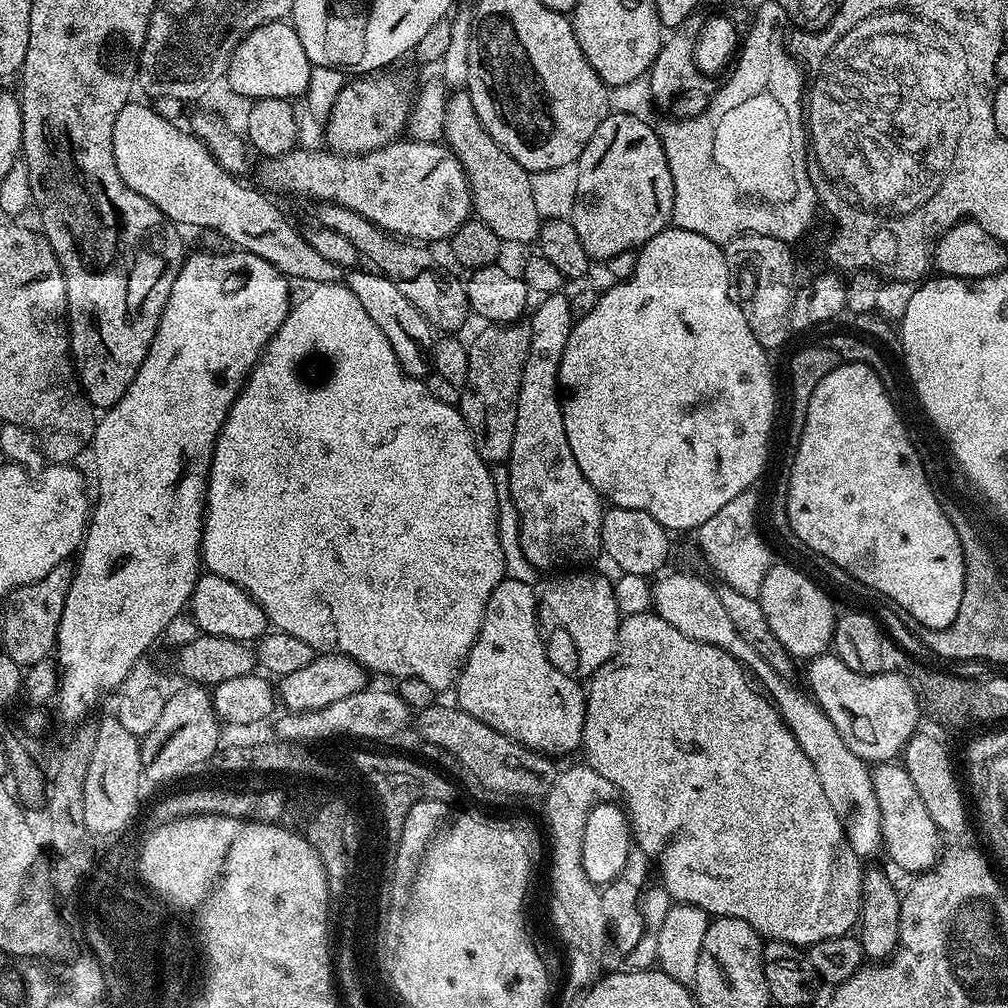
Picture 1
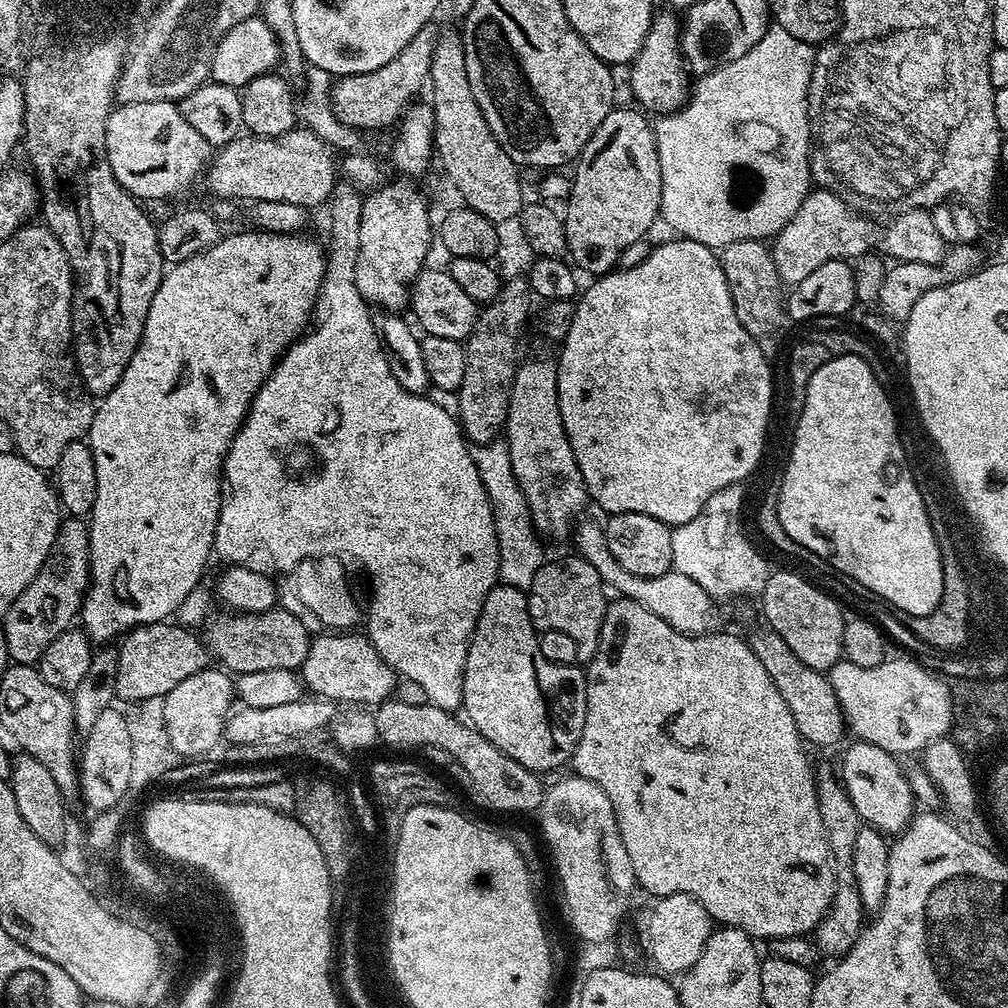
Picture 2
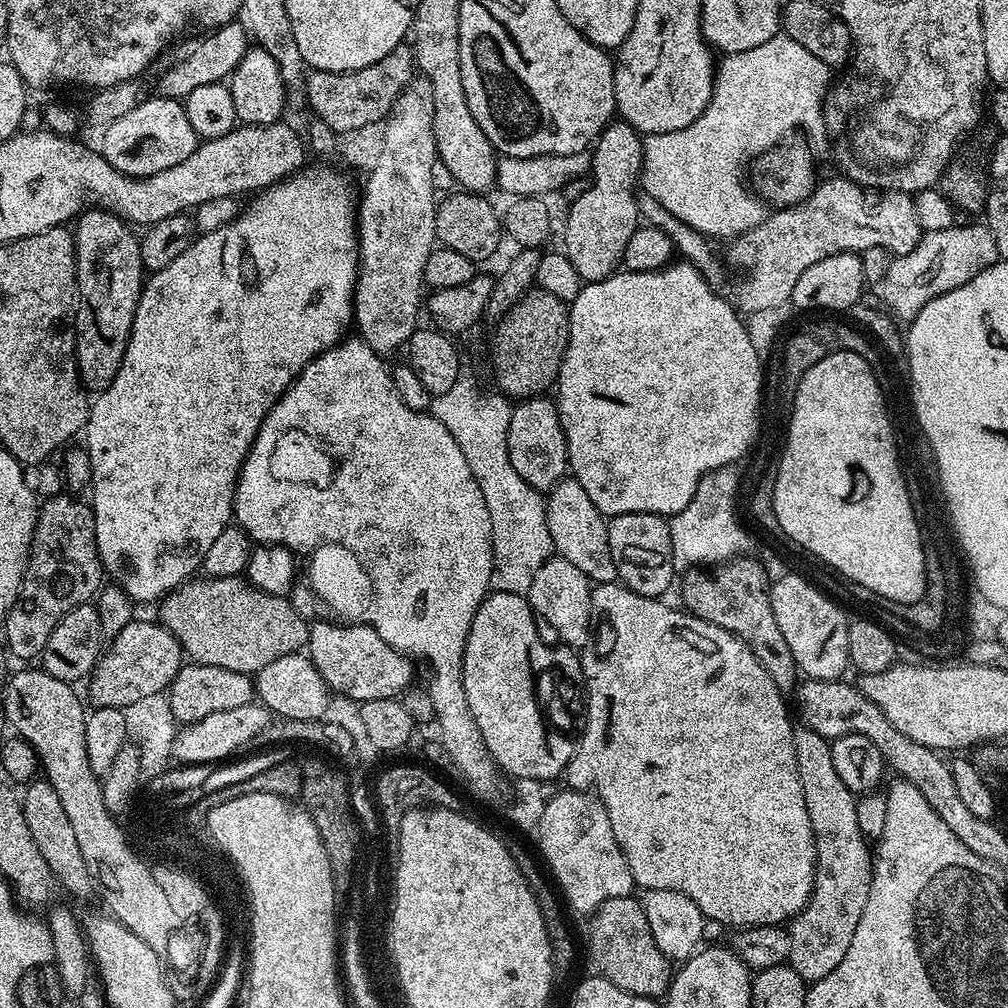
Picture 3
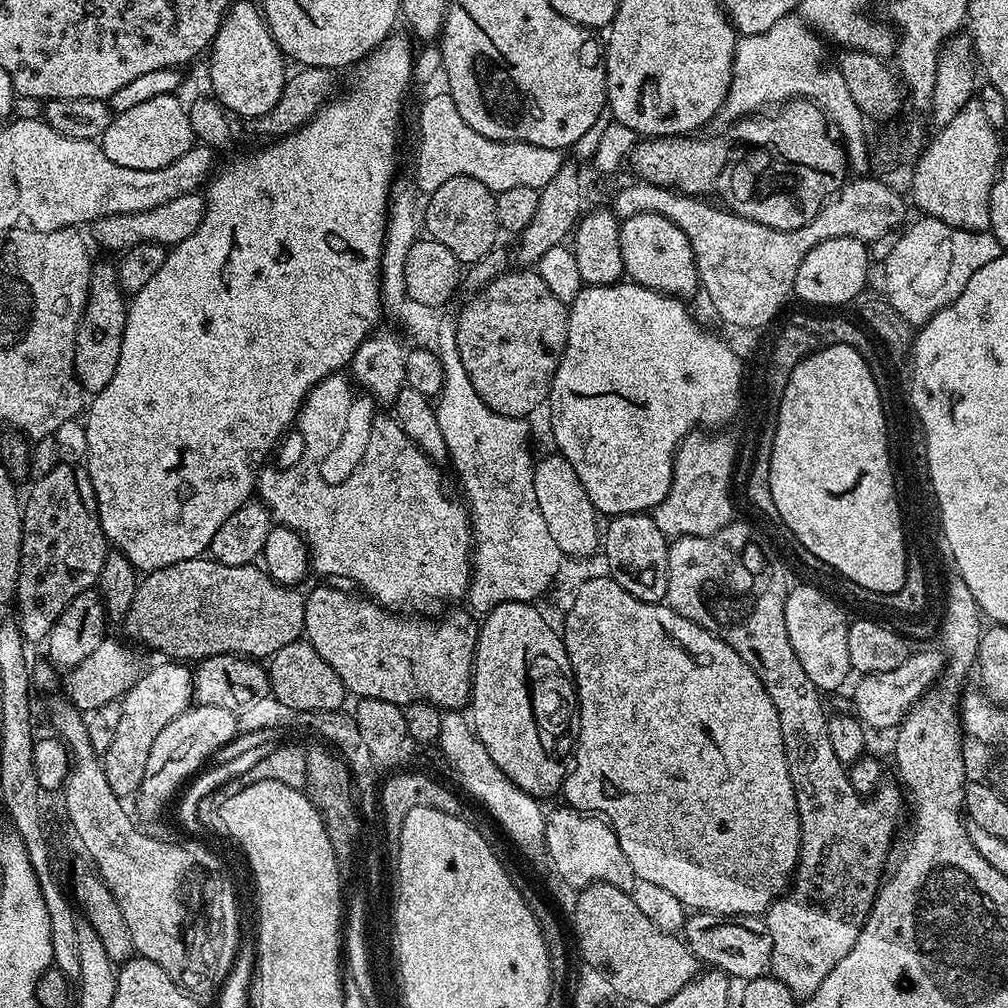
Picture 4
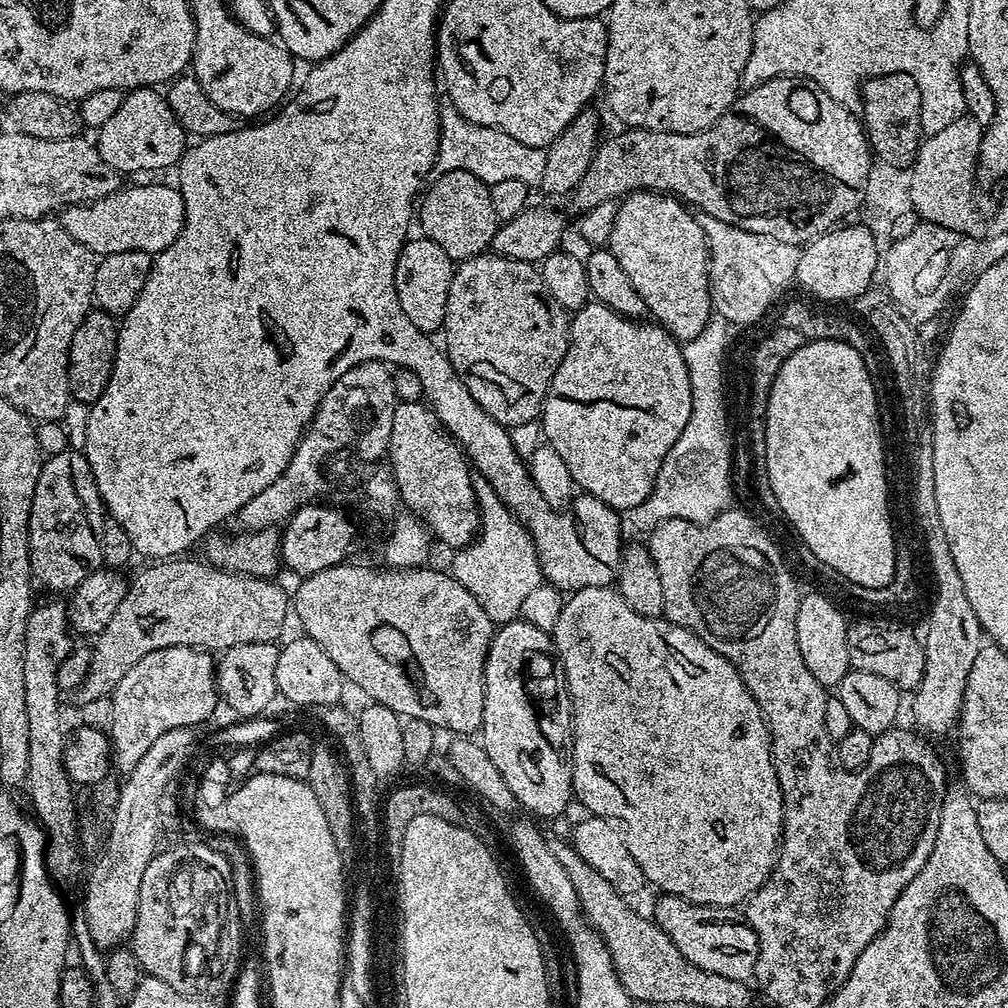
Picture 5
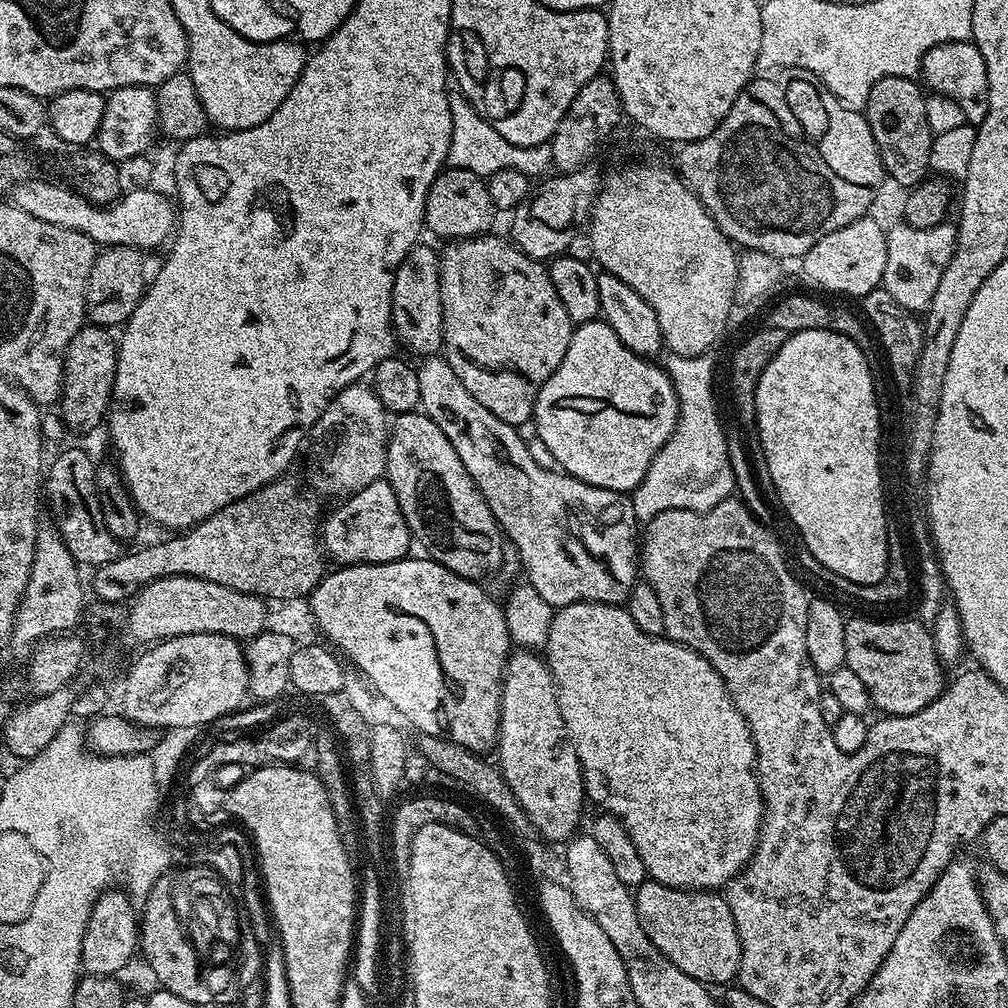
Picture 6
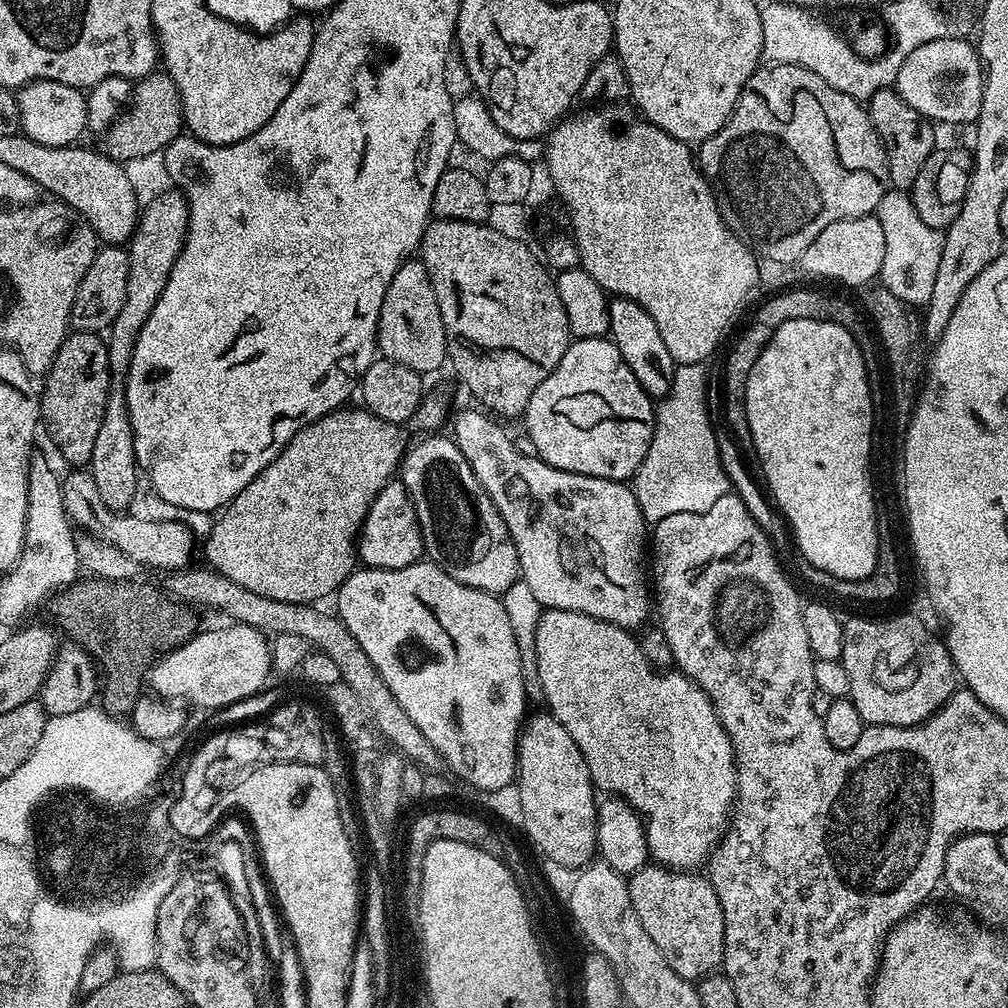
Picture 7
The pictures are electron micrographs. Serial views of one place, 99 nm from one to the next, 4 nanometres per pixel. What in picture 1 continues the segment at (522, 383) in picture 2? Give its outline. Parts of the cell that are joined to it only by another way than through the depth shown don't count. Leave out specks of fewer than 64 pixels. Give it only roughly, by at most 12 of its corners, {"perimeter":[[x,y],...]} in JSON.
{"perimeter":[[543,297],[508,489],[537,570],[592,560],[606,511],[566,438],[571,299]]}

